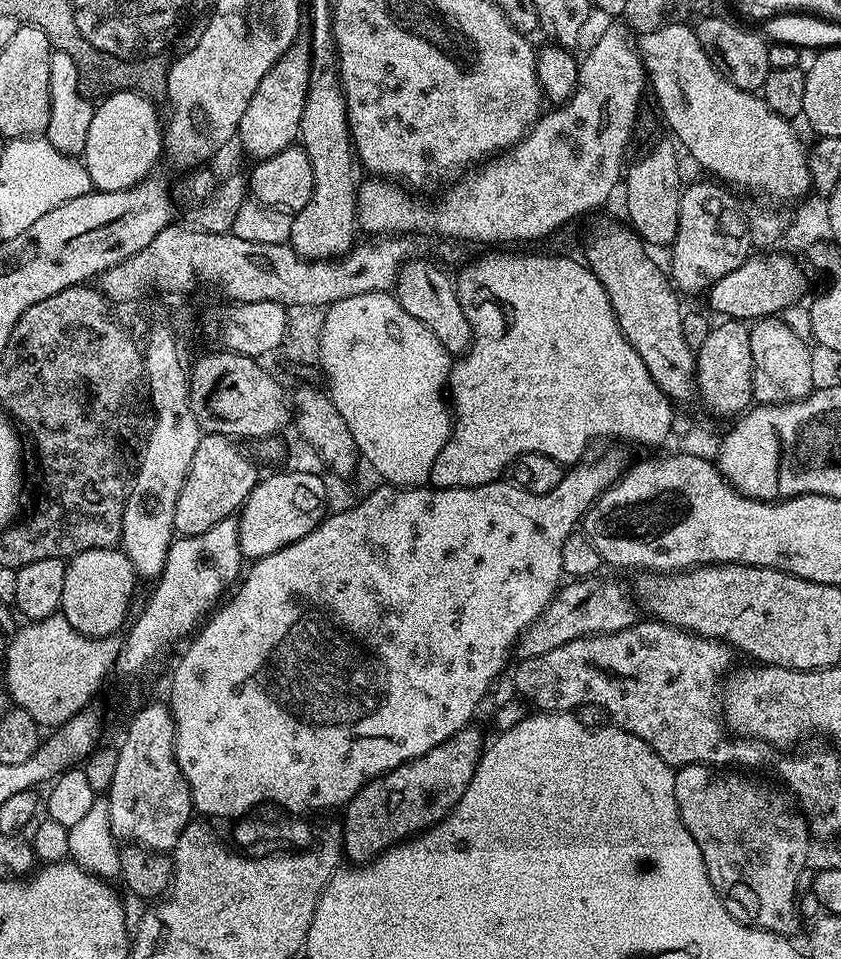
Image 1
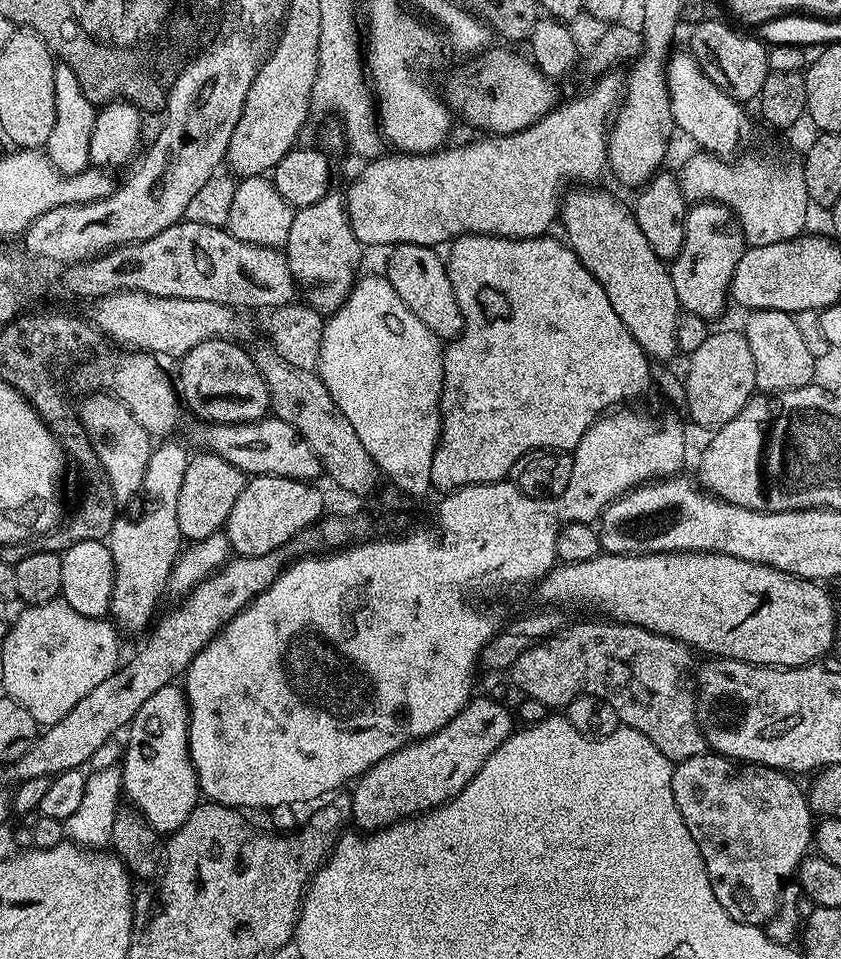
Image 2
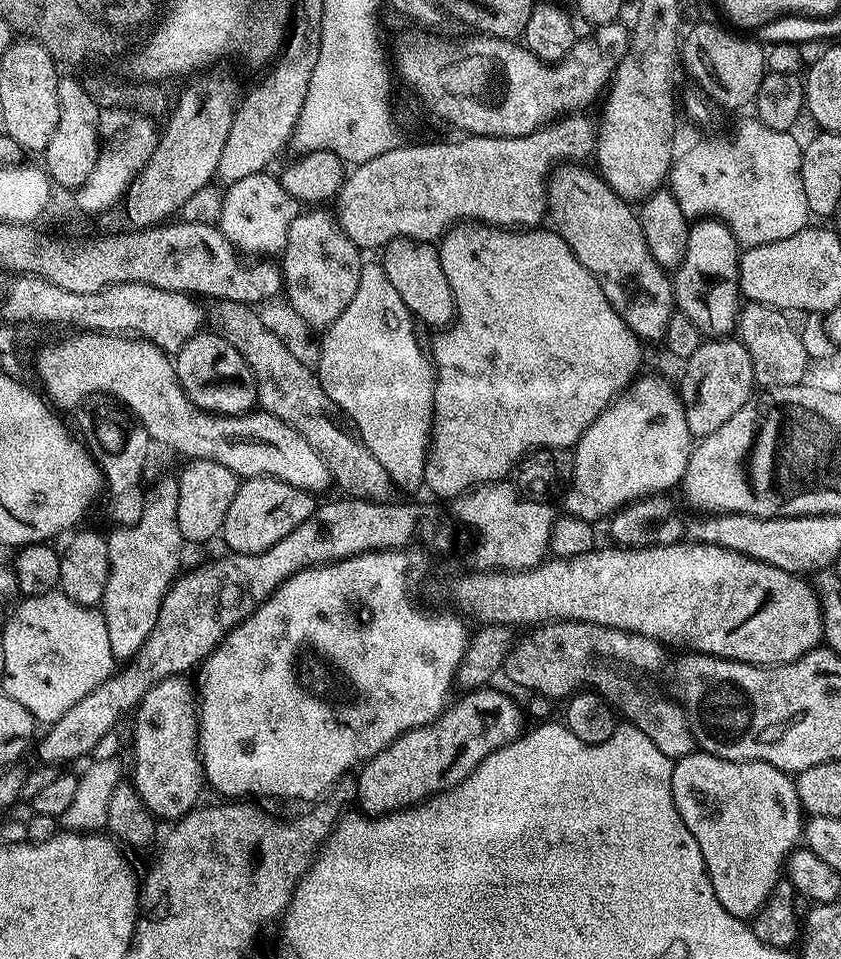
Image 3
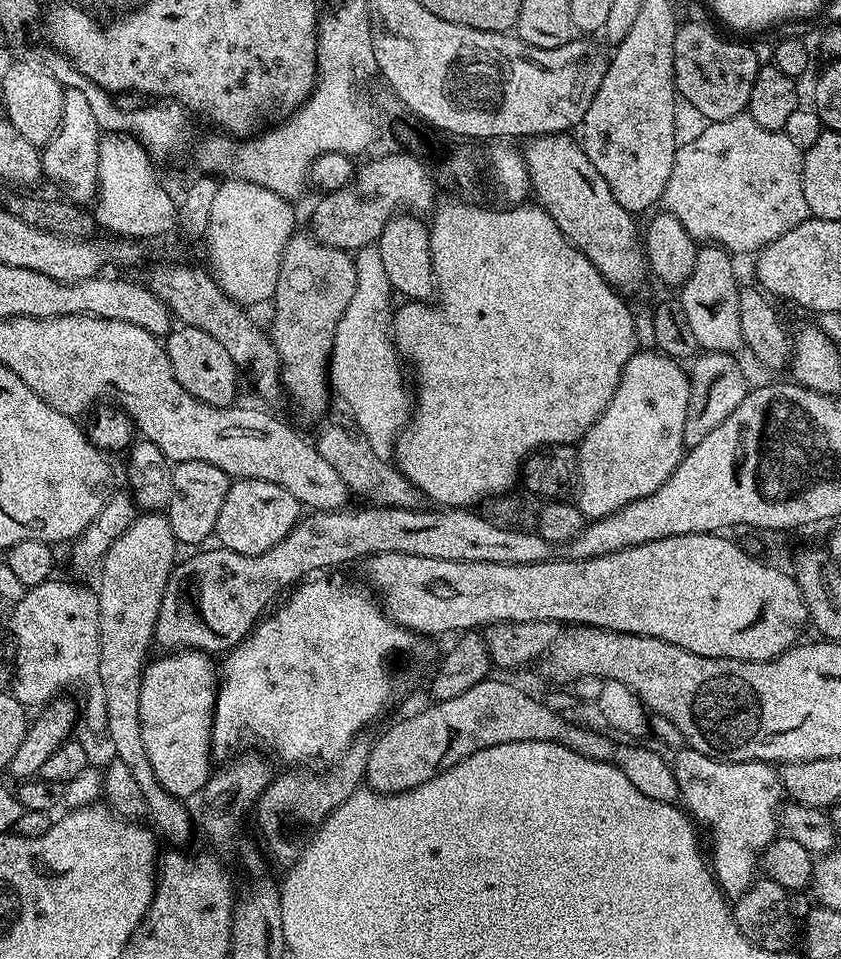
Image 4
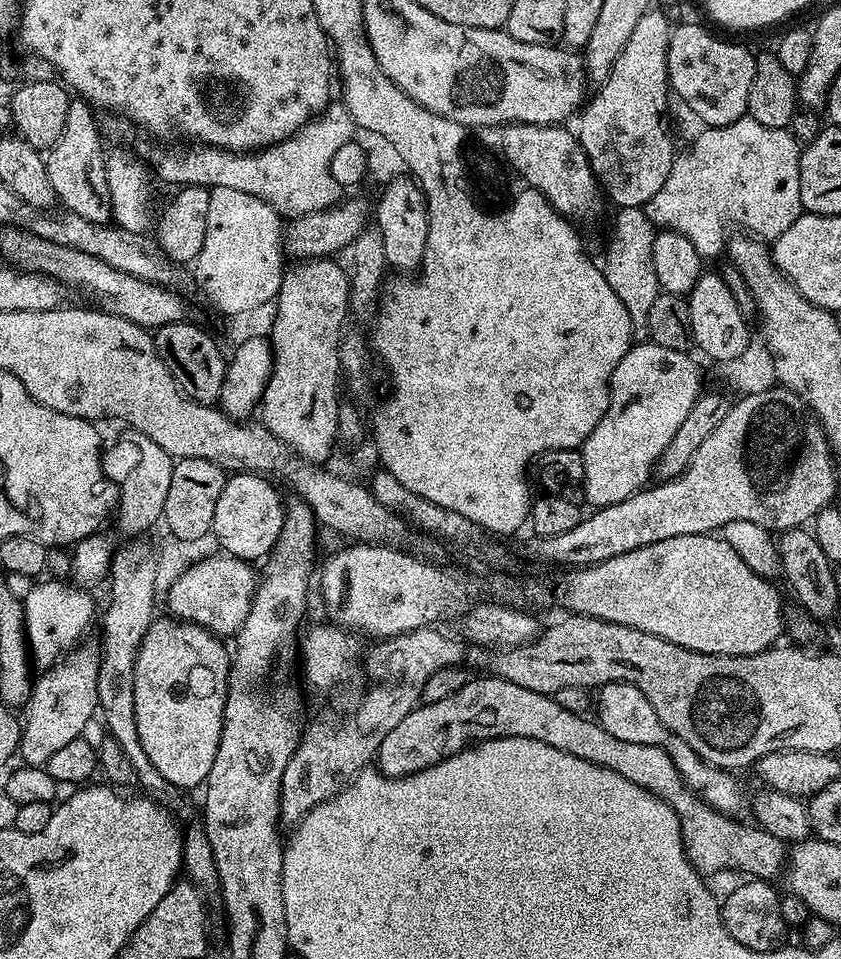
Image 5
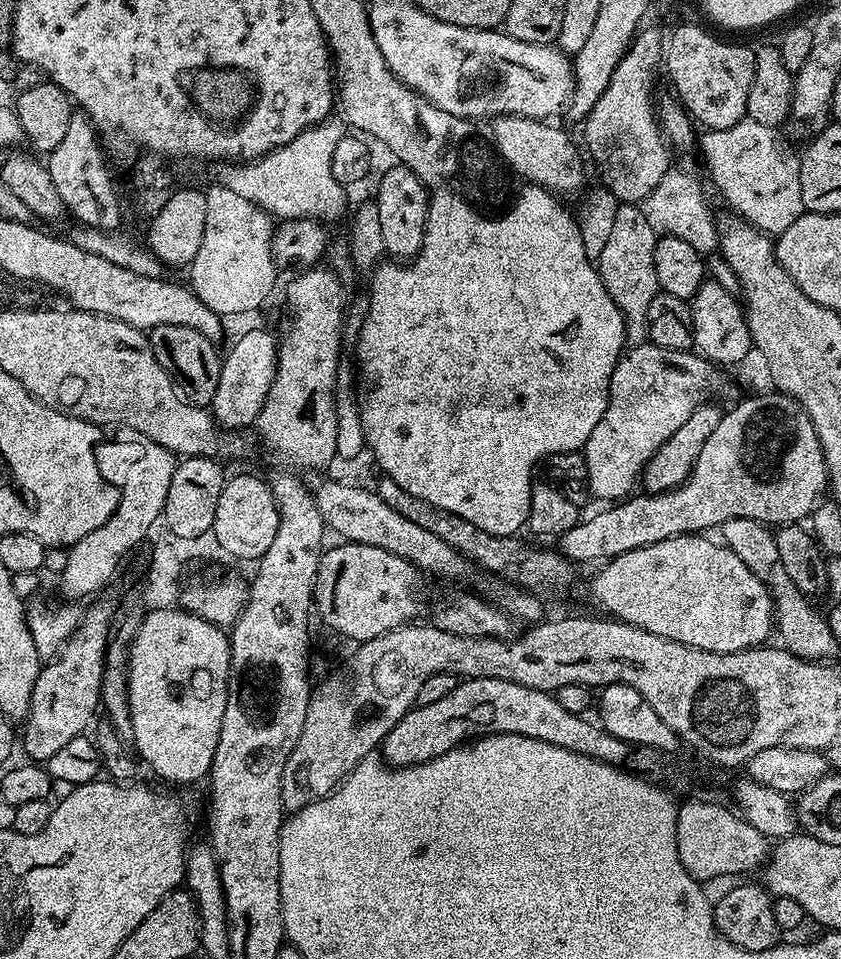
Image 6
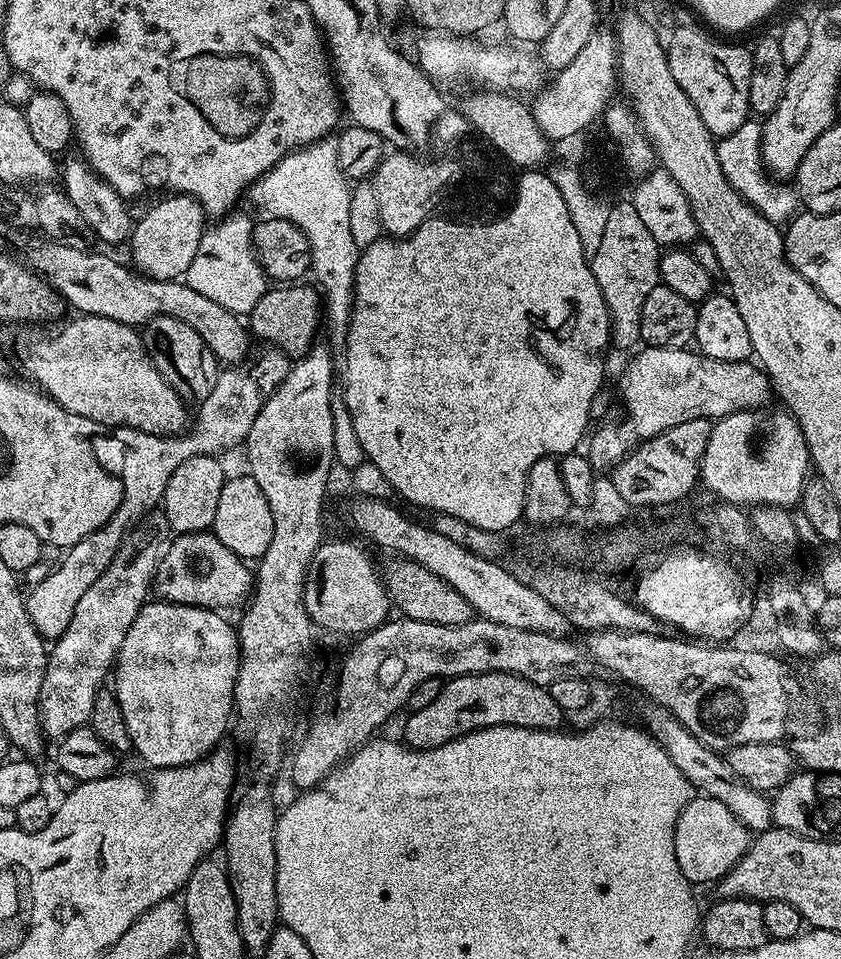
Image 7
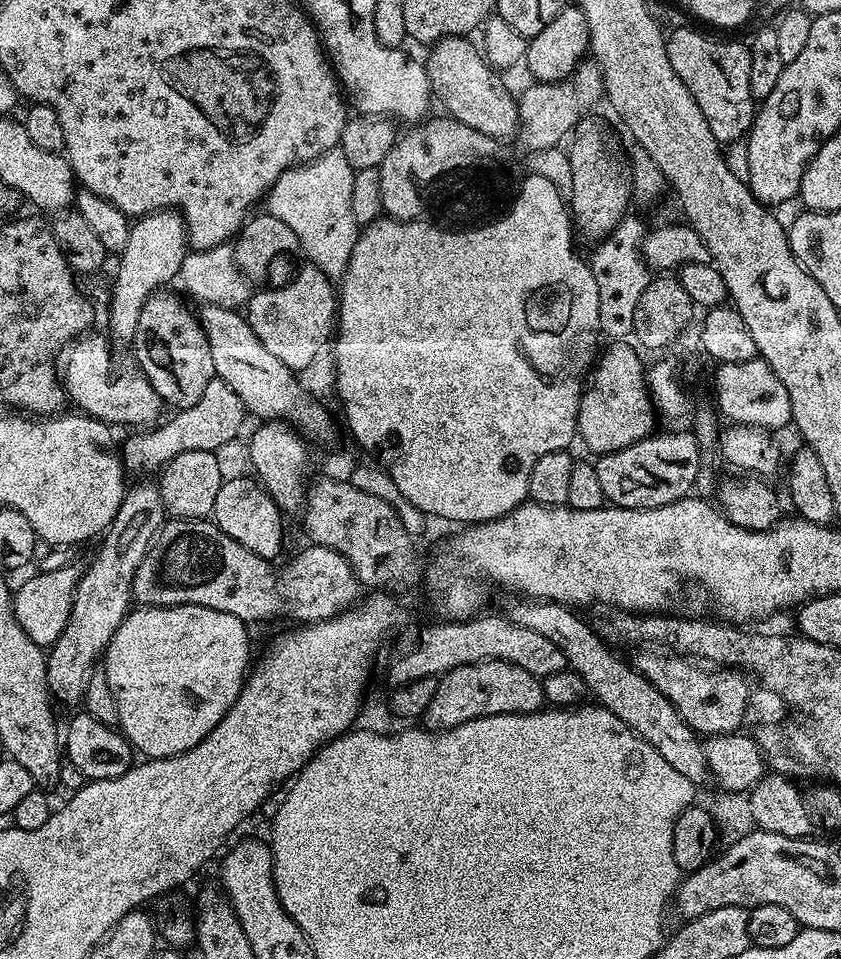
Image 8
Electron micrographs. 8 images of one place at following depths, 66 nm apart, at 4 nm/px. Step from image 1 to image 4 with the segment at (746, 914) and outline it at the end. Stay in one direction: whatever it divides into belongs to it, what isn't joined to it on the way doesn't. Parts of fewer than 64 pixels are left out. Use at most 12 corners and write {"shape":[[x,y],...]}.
{"shape":[[675,756],[679,803],[712,835],[721,892],[757,882],[778,835],[780,773]]}

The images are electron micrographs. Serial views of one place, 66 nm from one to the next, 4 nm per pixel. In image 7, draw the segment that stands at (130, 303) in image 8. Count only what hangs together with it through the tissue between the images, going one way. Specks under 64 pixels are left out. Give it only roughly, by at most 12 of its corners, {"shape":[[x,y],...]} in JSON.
{"shape":[[165,195],[133,223],[135,271],[184,278],[206,220],[193,196]]}

